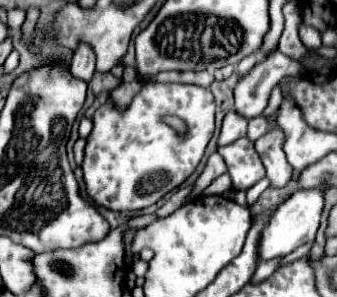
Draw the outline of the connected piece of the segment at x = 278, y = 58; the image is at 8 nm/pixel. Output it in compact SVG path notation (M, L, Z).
M274 50L270 56L260 60L234 88L234 108L244 118L256 118L268 106L268 98L272 88L284 76L305 76L308 70L284 56L282 52Z

